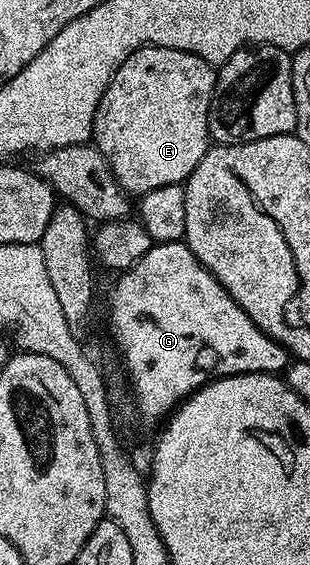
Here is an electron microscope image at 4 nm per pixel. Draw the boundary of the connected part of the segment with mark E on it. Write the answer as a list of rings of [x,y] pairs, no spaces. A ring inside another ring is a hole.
[[[145,45],[115,71],[93,116],[92,144],[107,159],[115,179],[130,195],[155,191],[155,187],[182,184],[195,171],[199,159],[211,147],[209,108],[217,82],[214,66],[199,55],[171,47]]]

